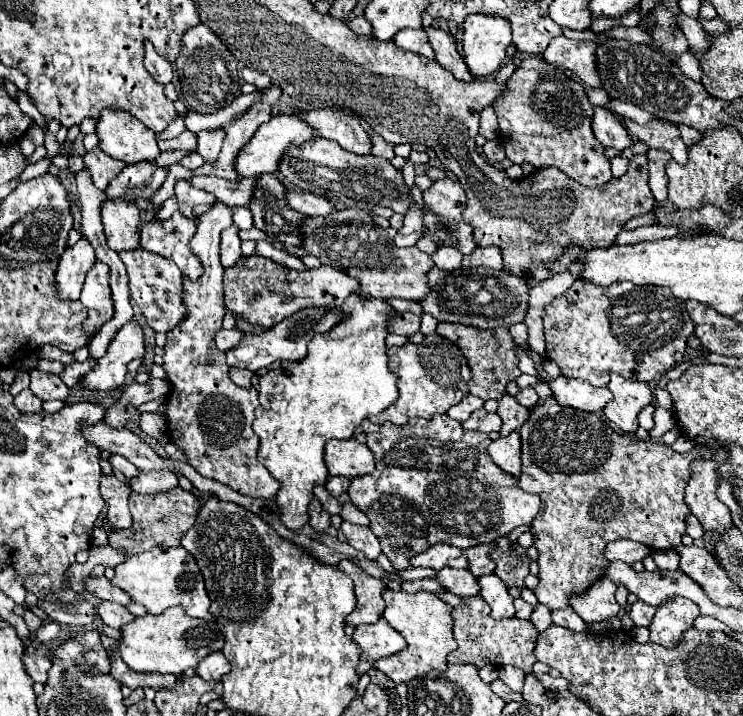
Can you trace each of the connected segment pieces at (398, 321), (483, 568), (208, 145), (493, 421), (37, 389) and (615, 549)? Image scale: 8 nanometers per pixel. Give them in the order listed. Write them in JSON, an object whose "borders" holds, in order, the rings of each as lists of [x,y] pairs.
{"borders":[[[[405,312],[401,316],[397,316],[395,320],[391,320],[391,332],[393,334],[401,334],[401,336],[413,336],[419,332],[421,328],[421,318],[411,314],[411,312]]],[[[483,544],[483,546],[473,546],[463,550],[463,554],[469,560],[469,572],[473,572],[473,576],[483,576],[483,574],[491,574],[493,572],[493,560],[489,560],[489,552],[495,548],[495,544]]],[[[215,128],[215,130],[203,130],[197,134],[199,138],[199,146],[197,146],[197,152],[203,156],[205,162],[215,162],[217,156],[219,156],[219,150],[221,150],[221,144],[223,144],[223,138],[225,138],[225,132],[223,128]]],[[[481,408],[481,410],[473,412],[469,420],[463,422],[463,428],[491,434],[491,432],[497,432],[501,428],[501,418],[497,412],[487,412],[485,408]]],[[[41,370],[31,372],[31,390],[41,400],[67,400],[71,392],[71,388],[57,374]]],[[[615,540],[605,548],[607,560],[621,560],[625,564],[639,562],[651,554],[651,548],[645,548],[645,544],[637,544],[631,540]]]]}

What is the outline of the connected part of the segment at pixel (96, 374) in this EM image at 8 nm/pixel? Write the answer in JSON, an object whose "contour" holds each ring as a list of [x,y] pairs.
{"contour":[[[131,320],[117,332],[113,344],[109,344],[107,354],[97,360],[95,368],[83,378],[87,388],[99,390],[113,390],[123,384],[127,376],[127,364],[135,358],[145,356],[145,334],[143,328]]]}

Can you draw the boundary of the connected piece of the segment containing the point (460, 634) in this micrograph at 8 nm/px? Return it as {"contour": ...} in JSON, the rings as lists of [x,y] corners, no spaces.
{"contour":[[[481,596],[467,598],[465,606],[453,608],[453,618],[455,618],[455,640],[457,640],[457,650],[447,656],[447,662],[451,664],[475,664],[477,668],[483,668],[487,664],[491,666],[505,666],[511,664],[525,674],[531,672],[531,666],[535,662],[533,648],[537,642],[537,628],[533,626],[531,620],[521,620],[521,618],[505,618],[505,620],[493,620],[489,616],[489,606],[481,600]]]}

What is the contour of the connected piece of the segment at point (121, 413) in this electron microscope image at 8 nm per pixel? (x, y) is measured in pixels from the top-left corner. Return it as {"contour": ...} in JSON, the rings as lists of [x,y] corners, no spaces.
{"contour":[[[121,400],[115,402],[115,404],[105,412],[103,422],[107,422],[107,424],[113,426],[113,428],[125,428],[127,422],[129,422],[129,418],[127,418],[127,404],[121,404]]]}

